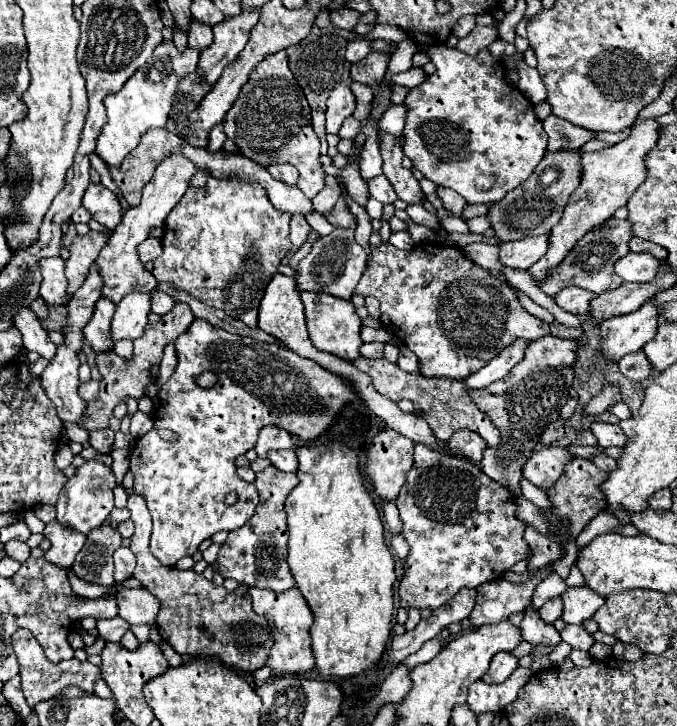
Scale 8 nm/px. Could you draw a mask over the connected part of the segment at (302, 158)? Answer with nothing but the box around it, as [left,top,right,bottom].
[224,50,326,198]

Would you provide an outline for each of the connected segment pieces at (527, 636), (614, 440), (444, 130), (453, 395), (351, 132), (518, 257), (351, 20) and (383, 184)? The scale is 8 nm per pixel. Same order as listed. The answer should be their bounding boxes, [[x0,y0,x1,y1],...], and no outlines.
[[520,604,560,644],[590,422,628,448],[404,44,548,204],[352,358,502,448],[338,118,360,140],[500,234,548,270],[330,6,360,30],[368,176,398,204]]

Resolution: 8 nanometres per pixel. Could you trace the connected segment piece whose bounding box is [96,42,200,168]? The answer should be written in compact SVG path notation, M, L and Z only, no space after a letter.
M162 42L160 48L156 48L156 56L152 56L150 66L138 68L134 76L128 78L128 84L116 94L110 94L104 98L108 122L102 128L102 134L96 144L96 154L114 168L120 168L122 160L140 144L140 138L148 128L162 128L168 124L168 114L170 108L176 100L178 84L182 78L188 74L196 72L200 52L196 50L186 50L180 54L172 42Z

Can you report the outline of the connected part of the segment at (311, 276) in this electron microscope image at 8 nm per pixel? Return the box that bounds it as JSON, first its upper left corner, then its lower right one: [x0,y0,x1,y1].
[298,228,366,300]

